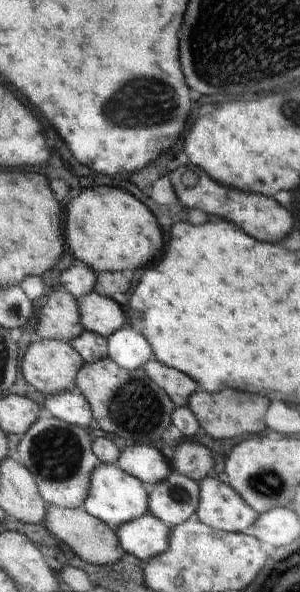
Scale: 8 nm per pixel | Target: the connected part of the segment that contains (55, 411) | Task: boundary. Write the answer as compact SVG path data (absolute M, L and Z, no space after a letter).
M75 390L45 400L44 412L54 418L87 430L93 425L93 414L87 400Z

